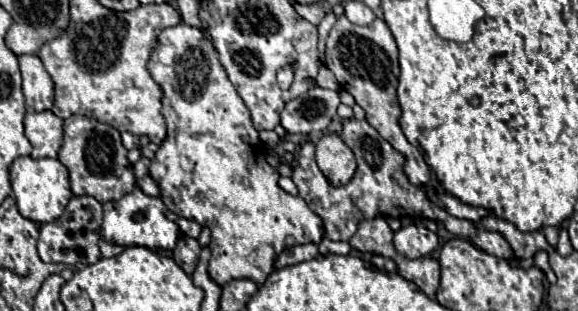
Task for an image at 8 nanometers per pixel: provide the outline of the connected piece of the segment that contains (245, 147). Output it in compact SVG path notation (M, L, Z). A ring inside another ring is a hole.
M188 24L164 28L148 60L148 72L162 88L162 116L168 126L168 136L152 158L150 176L158 182L160 198L170 212L210 228L212 260L209 261L208 272L216 284L224 286L236 278L248 278L262 284L274 270L272 262L282 250L306 242L318 244L322 240L322 220L300 196L284 192L278 186L278 170L268 164L264 155L256 154L260 140L252 126L252 116L220 66L214 46L198 28Z

